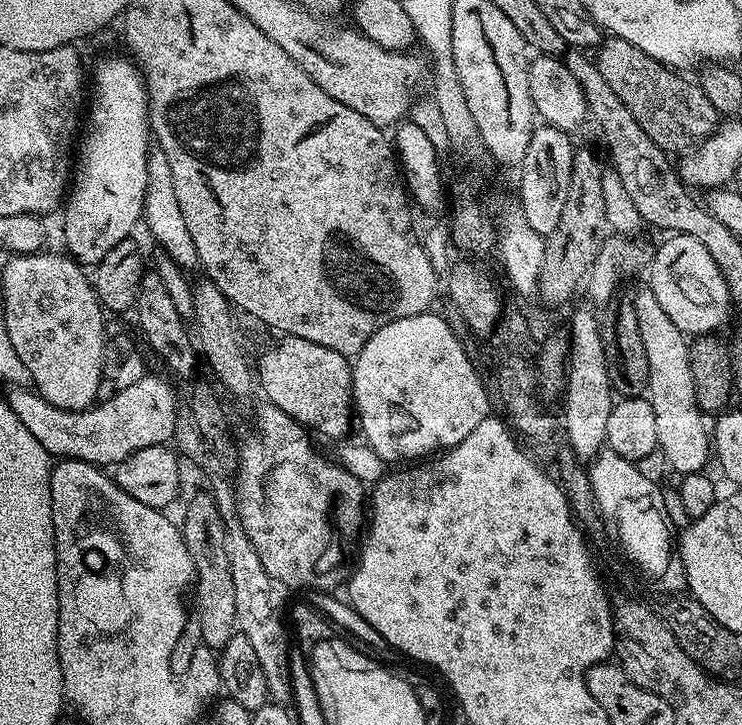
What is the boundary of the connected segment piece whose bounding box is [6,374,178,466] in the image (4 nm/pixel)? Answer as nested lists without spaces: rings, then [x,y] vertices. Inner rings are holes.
[[[146,374],[134,382],[134,386],[126,386],[116,390],[108,400],[101,400],[95,406],[83,408],[80,412],[62,410],[46,398],[42,398],[39,392],[28,386],[12,386],[6,393],[6,399],[10,410],[18,414],[18,422],[42,442],[42,446],[47,450],[49,456],[53,458],[67,458],[70,460],[85,460],[97,466],[115,466],[122,463],[130,454],[138,450],[146,450],[146,446],[155,444],[167,445],[175,434],[175,420],[178,411],[176,404],[176,392],[172,389],[172,384],[168,380],[163,380],[160,376]]]

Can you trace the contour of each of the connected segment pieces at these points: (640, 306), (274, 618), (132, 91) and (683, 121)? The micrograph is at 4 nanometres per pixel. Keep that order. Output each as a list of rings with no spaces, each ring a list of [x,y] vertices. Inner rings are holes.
[[[644,286],[641,292],[633,294],[630,311],[636,319],[638,334],[642,334],[642,347],[646,349],[646,362],[650,366],[646,398],[650,406],[654,406],[654,419],[658,434],[657,449],[664,452],[668,467],[673,473],[676,471],[676,474],[681,476],[701,472],[706,468],[708,458],[710,462],[712,456],[712,438],[709,425],[704,425],[705,413],[700,411],[694,394],[694,377],[690,374],[689,337],[685,336],[682,330],[678,330],[674,322],[670,322],[666,310],[662,310],[661,304],[658,303],[658,298],[654,298],[651,287]]]
[[[232,512],[230,516],[219,516],[223,531],[224,549],[231,562],[231,577],[234,581],[234,602],[237,629],[241,635],[249,638],[253,649],[257,654],[258,662],[261,663],[262,672],[266,677],[267,690],[269,697],[275,703],[286,704],[292,700],[292,675],[289,673],[289,654],[290,641],[288,641],[288,632],[285,624],[282,622],[286,618],[286,609],[290,590],[282,582],[273,580],[261,566],[261,559],[258,558],[257,551],[253,544],[246,537],[244,527],[241,524],[241,518],[238,512]]]
[[[127,55],[108,56],[105,60],[100,60],[96,64],[96,89],[91,89],[90,104],[92,100],[92,109],[87,109],[86,120],[88,116],[88,133],[84,136],[84,145],[79,145],[78,151],[74,156],[74,179],[66,192],[66,199],[63,201],[62,208],[64,212],[64,244],[67,255],[78,261],[81,266],[95,266],[99,260],[106,258],[118,242],[129,239],[133,235],[132,231],[136,228],[136,223],[141,223],[144,214],[144,199],[146,198],[146,162],[148,161],[148,150],[150,147],[150,125],[148,123],[148,92],[144,89],[144,78],[140,74],[139,68]]]
[[[613,36],[605,39],[599,45],[596,54],[598,54],[598,56],[596,55],[597,66],[608,85],[626,105],[626,108],[630,110],[634,120],[642,127],[645,134],[667,154],[674,154],[674,152],[684,154],[699,147],[719,127],[719,112],[712,106],[697,81],[693,80],[692,82],[682,77],[685,75],[666,67],[656,59],[651,58],[645,51],[639,50],[630,42],[626,42],[625,39],[618,39]]]

